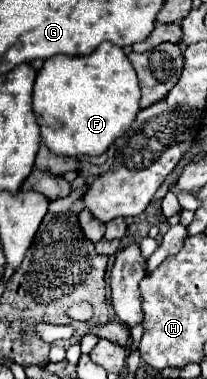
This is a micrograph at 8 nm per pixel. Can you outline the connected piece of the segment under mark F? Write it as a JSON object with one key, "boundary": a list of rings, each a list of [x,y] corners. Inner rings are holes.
{"boundary":[[[102,42],[92,54],[68,58],[64,54],[44,60],[32,96],[32,110],[40,126],[40,138],[58,156],[100,156],[132,126],[138,114],[140,86],[136,70],[122,48]]]}

